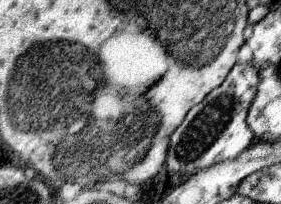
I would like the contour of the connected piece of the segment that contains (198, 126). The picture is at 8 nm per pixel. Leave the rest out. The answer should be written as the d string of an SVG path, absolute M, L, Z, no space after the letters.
M253 61L235 64L223 83L209 92L203 101L189 109L183 123L173 132L173 143L165 159L168 171L184 171L193 176L203 169L235 159L255 142L256 134L248 125L248 112L259 91L260 71Z

